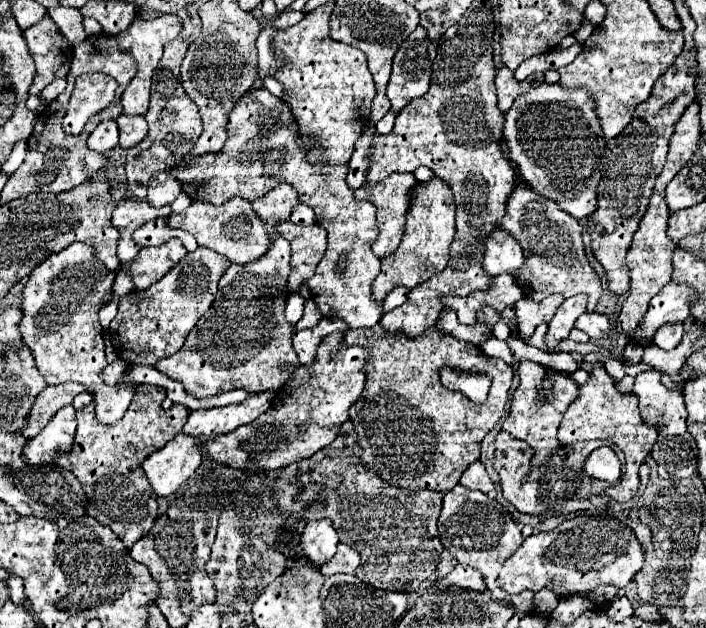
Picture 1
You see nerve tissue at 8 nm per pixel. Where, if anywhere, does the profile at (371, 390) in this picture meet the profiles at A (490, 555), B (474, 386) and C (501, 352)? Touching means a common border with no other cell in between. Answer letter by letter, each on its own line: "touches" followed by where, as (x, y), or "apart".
A: touches (451, 488)
B: touches (461, 392)
C: touches (495, 357)

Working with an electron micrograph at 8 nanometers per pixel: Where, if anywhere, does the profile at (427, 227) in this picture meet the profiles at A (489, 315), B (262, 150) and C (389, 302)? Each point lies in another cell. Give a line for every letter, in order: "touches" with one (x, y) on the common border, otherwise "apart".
A: apart
B: touches (374, 280)
C: touches (394, 287)

